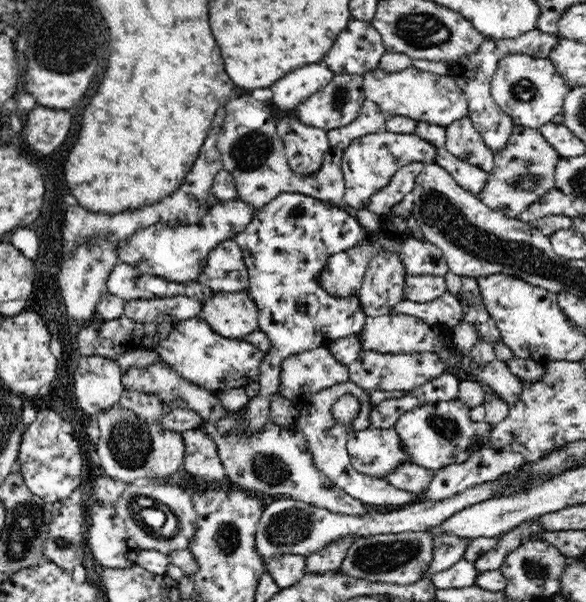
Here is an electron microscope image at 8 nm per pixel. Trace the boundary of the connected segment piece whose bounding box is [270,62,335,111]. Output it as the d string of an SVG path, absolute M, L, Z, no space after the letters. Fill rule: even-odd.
M322 62L296 68L294 72L272 84L270 90L274 96L271 103L280 110L297 108L304 100L325 88L334 75L332 69Z

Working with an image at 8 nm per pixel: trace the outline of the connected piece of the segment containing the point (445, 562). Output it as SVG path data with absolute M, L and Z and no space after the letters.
M440 534L433 540L433 559L428 565L428 572L422 579L431 579L433 574L447 570L464 556L467 544L472 538L458 538L453 534Z

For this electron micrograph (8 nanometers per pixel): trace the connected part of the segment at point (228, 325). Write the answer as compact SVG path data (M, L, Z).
M248 291L214 293L213 298L203 304L199 317L206 320L210 328L224 338L243 340L251 332L259 330L259 310Z

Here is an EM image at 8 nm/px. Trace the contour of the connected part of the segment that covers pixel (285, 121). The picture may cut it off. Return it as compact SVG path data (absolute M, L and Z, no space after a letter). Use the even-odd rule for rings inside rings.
M286 116L275 125L279 138L283 140L283 149L287 157L287 164L295 174L310 176L321 170L325 158L332 151L329 134L324 129L313 128L302 124L296 118Z

